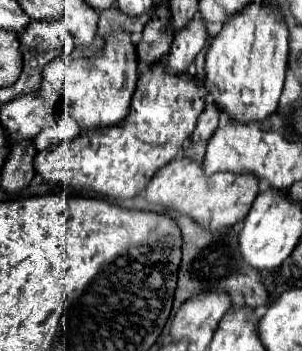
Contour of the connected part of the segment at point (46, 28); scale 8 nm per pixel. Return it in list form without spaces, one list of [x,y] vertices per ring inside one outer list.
[[[57,18],[55,22],[35,22],[31,20],[29,26],[23,30],[23,34],[19,34],[19,40],[25,48],[31,50],[61,50],[65,54],[73,52],[73,38],[71,32],[67,30],[65,22],[61,18]]]

